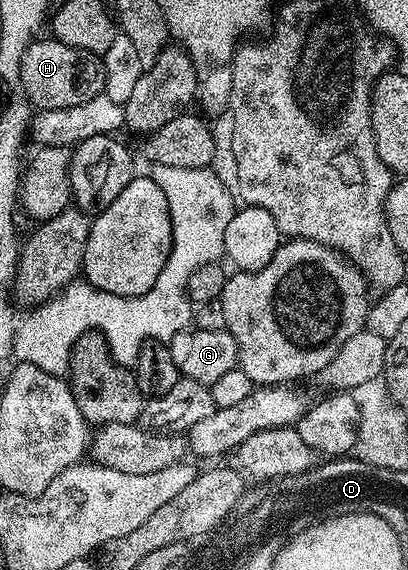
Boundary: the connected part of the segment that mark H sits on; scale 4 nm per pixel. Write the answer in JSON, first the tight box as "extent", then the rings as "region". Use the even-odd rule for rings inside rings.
{"extent":[20,36,104,110],"region":[[[40,36],[22,52],[20,88],[36,110],[74,108],[74,104],[86,104],[86,100],[104,93],[104,63],[97,55],[70,48],[57,38]]]}

